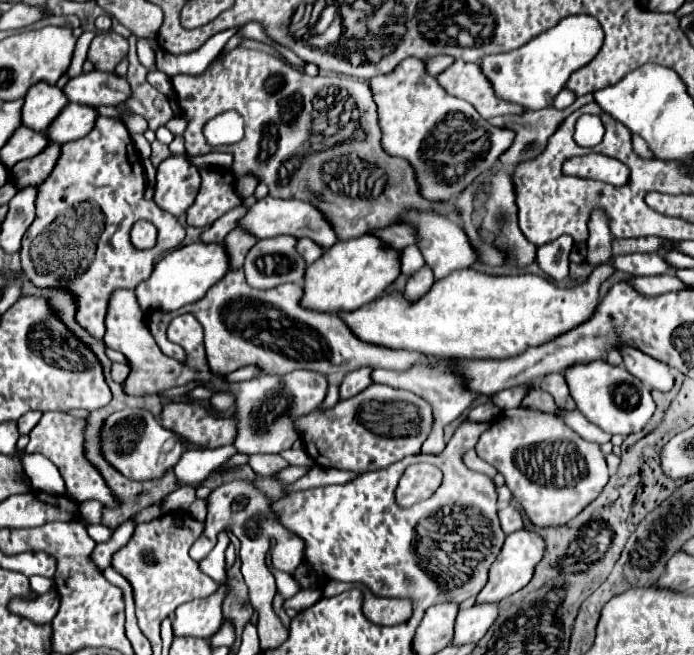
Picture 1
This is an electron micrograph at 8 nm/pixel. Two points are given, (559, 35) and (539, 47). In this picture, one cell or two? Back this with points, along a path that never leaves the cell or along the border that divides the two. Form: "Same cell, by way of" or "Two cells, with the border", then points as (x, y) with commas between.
Same cell, by way of (549, 45)

